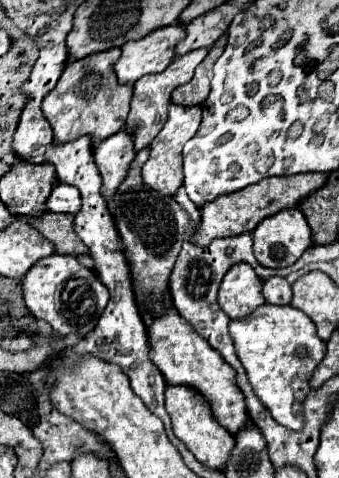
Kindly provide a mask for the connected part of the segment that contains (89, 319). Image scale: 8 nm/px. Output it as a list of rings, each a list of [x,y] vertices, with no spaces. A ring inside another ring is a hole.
[[[52,254],[50,258],[38,260],[22,280],[22,290],[28,310],[36,318],[46,320],[62,336],[78,334],[84,338],[94,330],[102,310],[108,304],[108,288],[98,280],[98,276],[78,264],[74,256],[62,254]]]

